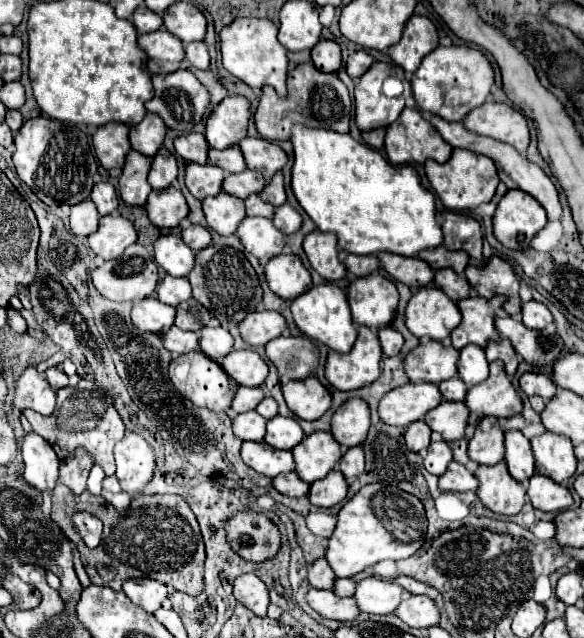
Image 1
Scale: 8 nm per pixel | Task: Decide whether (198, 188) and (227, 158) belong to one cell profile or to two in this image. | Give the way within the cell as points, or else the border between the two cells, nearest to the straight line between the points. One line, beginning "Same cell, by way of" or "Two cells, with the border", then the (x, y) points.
Two cells, with the border (208, 162), (210, 162), (212, 165), (218, 166), (219, 168), (222, 168), (226, 173)

